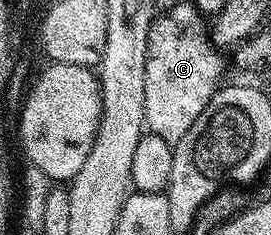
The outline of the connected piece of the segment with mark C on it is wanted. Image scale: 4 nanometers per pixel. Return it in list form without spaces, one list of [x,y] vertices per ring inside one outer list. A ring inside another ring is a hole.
[[[177,22],[155,24],[149,33],[145,61],[145,125],[148,133],[175,144],[187,136],[187,128],[207,108],[222,85],[225,62],[203,29],[188,30]]]

